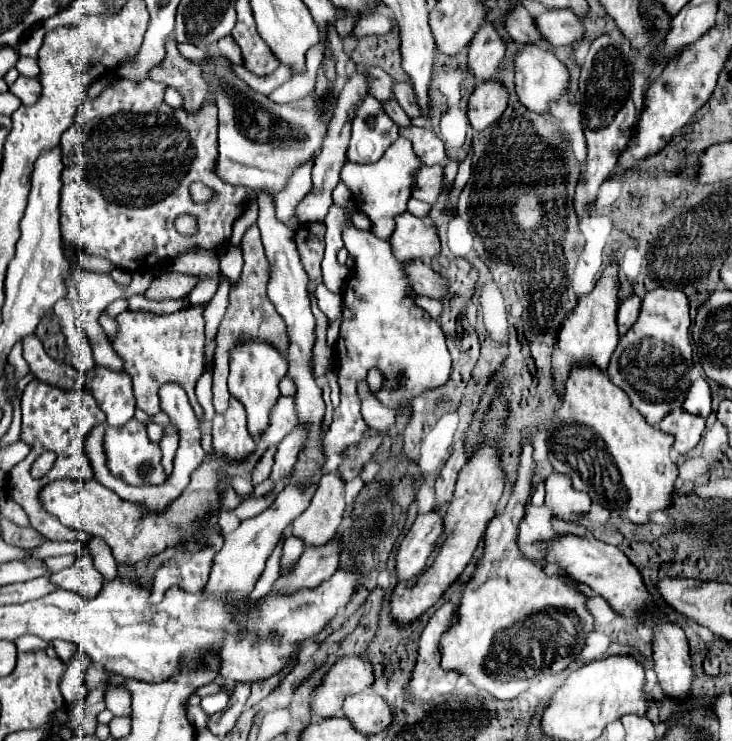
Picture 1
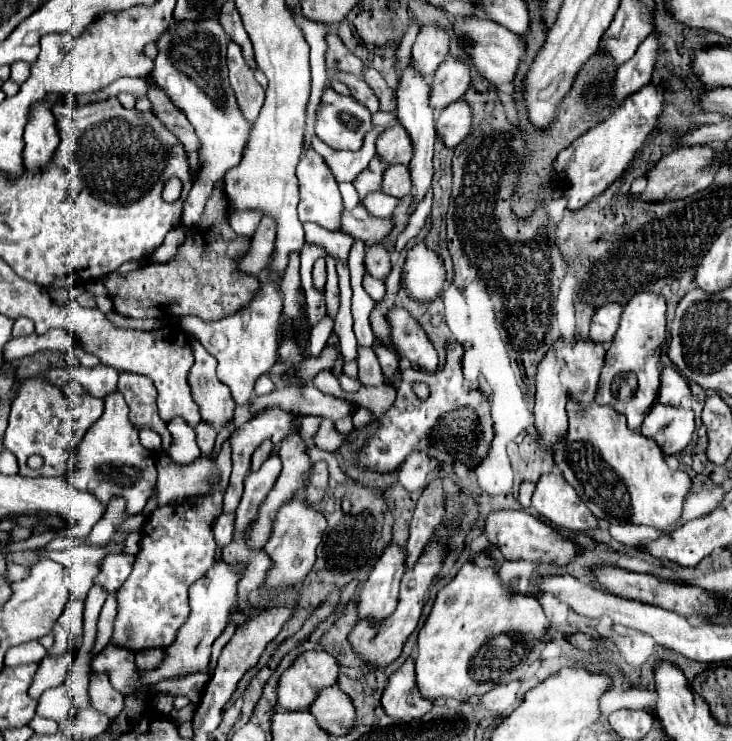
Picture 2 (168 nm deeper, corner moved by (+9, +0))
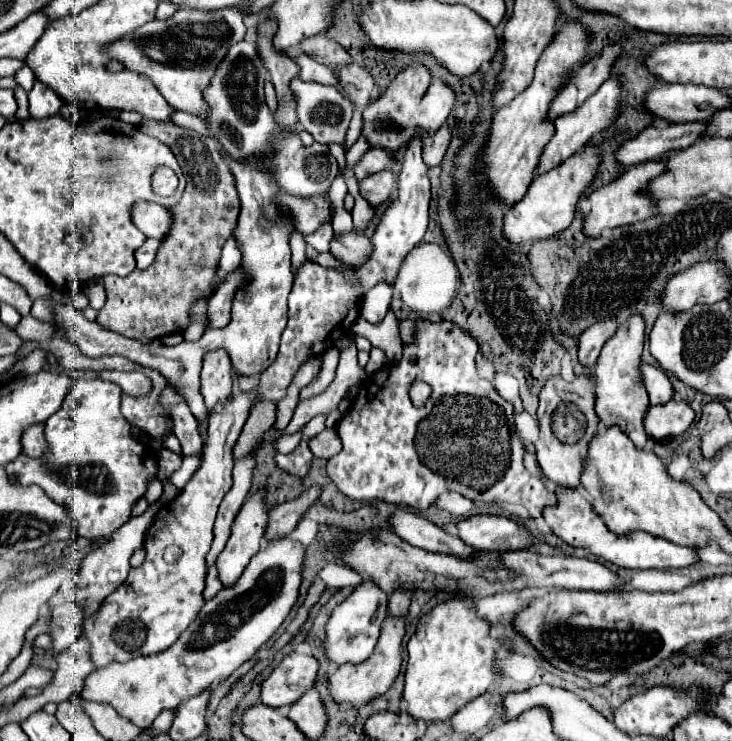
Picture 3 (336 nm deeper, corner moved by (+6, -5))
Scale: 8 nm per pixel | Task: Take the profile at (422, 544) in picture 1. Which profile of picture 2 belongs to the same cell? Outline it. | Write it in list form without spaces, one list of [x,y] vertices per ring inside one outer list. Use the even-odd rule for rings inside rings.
[[[390,543],[384,553],[380,555],[380,559],[374,565],[372,575],[368,577],[368,581],[364,583],[364,587],[360,589],[360,599],[358,599],[358,617],[372,617],[376,621],[388,617],[398,603],[398,589],[400,589],[400,579],[406,571],[406,551],[398,545],[398,543]]]

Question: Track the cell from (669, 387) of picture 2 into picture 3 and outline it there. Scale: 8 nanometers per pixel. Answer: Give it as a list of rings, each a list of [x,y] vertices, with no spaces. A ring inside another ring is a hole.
[[[643,362],[639,366],[639,376],[641,376],[645,392],[649,396],[649,404],[661,404],[661,402],[667,402],[673,398],[673,386],[661,368],[649,366]]]

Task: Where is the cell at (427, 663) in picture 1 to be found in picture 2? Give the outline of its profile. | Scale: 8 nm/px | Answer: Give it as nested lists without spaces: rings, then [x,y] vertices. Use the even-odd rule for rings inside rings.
[[[408,657],[404,665],[390,675],[382,695],[382,707],[386,715],[404,721],[418,719],[434,707],[434,701],[422,697],[414,685],[414,657]]]

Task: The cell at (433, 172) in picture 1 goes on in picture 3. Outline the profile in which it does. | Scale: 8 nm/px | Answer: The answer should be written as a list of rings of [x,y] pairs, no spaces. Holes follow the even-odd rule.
[[[381,170],[377,174],[371,174],[369,178],[359,180],[359,194],[373,206],[385,202],[391,198],[393,192],[395,174],[391,170]]]

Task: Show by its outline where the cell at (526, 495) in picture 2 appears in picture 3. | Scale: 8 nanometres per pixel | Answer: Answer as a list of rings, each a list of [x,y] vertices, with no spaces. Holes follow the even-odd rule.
[[[417,320],[417,330],[413,332],[413,340],[411,340],[411,344],[403,346],[403,356],[399,358],[399,362],[397,364],[387,362],[385,368],[371,374],[369,380],[361,380],[359,392],[357,392],[351,408],[337,422],[335,430],[337,430],[337,436],[341,438],[341,442],[343,442],[343,450],[327,460],[325,470],[327,470],[327,476],[333,480],[333,484],[339,488],[339,492],[343,492],[345,496],[349,496],[353,500],[385,500],[385,502],[393,502],[393,504],[401,504],[401,506],[409,506],[409,508],[417,508],[417,510],[427,510],[429,506],[433,506],[435,500],[439,498],[439,494],[443,494],[443,492],[459,492],[461,496],[465,496],[465,498],[469,498],[473,502],[495,502],[495,504],[521,502],[529,510],[531,518],[539,518],[543,514],[543,508],[555,506],[557,496],[547,490],[547,486],[545,486],[545,482],[541,478],[531,476],[527,472],[527,468],[523,464],[523,454],[525,454],[523,442],[519,440],[515,428],[511,426],[511,422],[513,422],[513,404],[509,404],[505,398],[501,398],[499,392],[493,388],[493,384],[489,380],[479,376],[477,362],[475,362],[477,354],[479,354],[477,340],[465,328],[457,326],[455,322],[449,322],[449,320]],[[415,380],[427,382],[431,386],[431,390],[433,390],[427,404],[421,406],[421,408],[413,406],[413,402],[409,398],[409,388],[411,388],[411,384]]]

